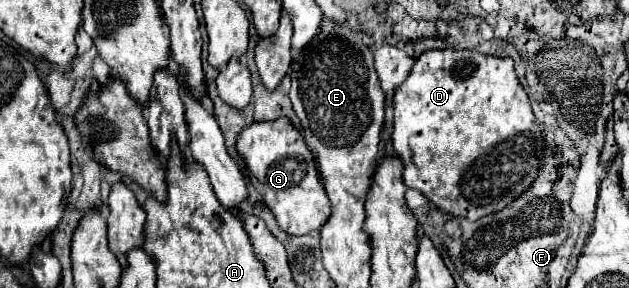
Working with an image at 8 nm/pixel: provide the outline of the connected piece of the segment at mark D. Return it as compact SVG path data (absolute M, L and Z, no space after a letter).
M429 49L419 55L407 81L393 95L392 146L397 137L409 139L411 163L404 168L403 183L421 191L431 203L451 215L477 221L487 213L507 207L515 197L529 189L537 175L543 137L531 111L525 89L521 87L511 57L487 57L477 51Z

